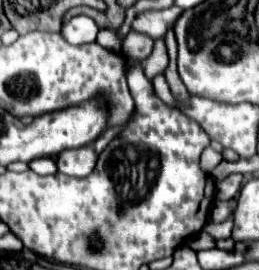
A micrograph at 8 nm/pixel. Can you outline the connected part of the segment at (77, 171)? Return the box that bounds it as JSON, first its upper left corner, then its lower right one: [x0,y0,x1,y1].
[56,144,98,178]

